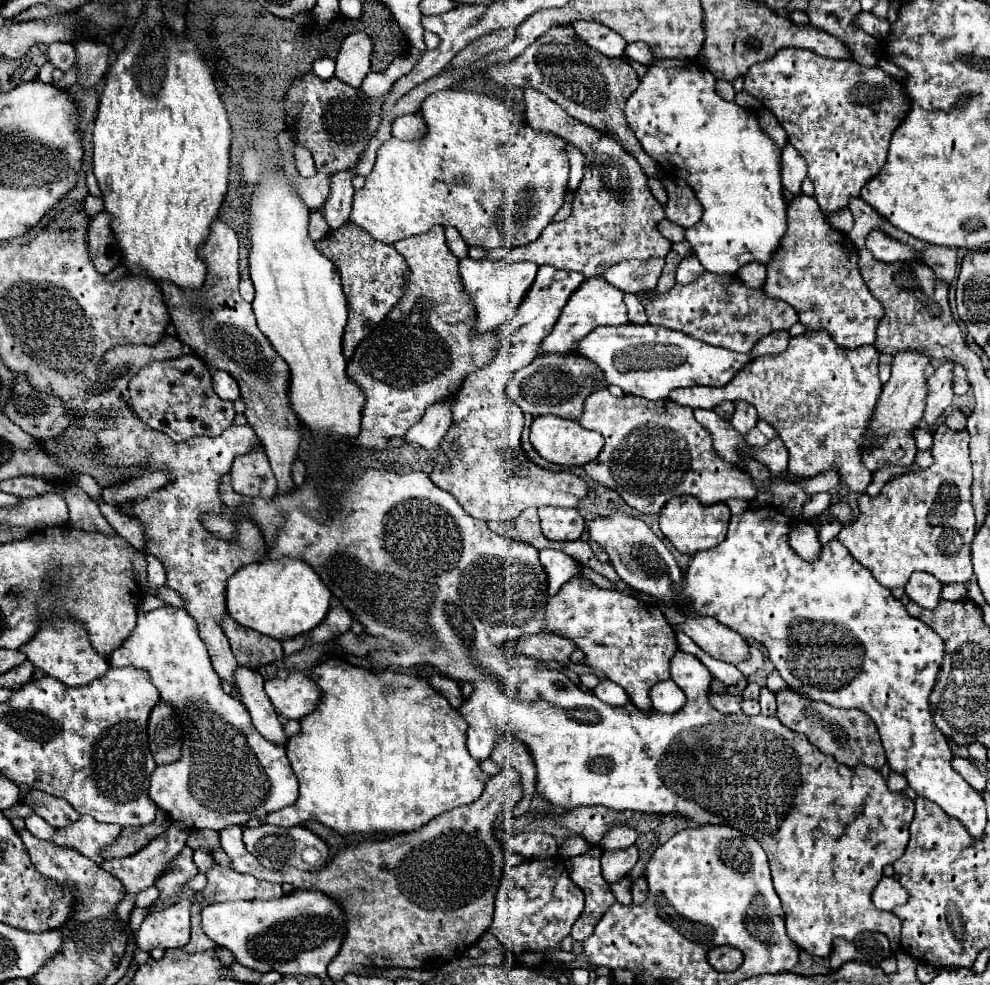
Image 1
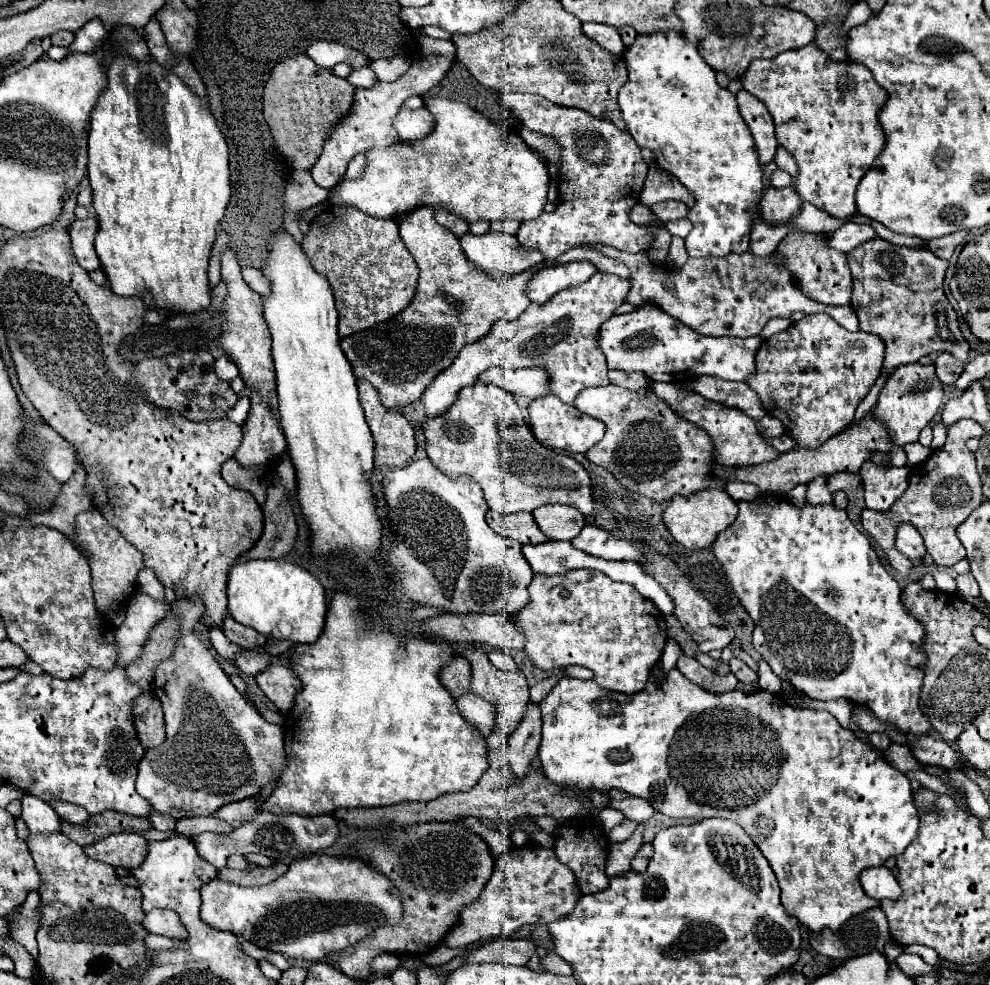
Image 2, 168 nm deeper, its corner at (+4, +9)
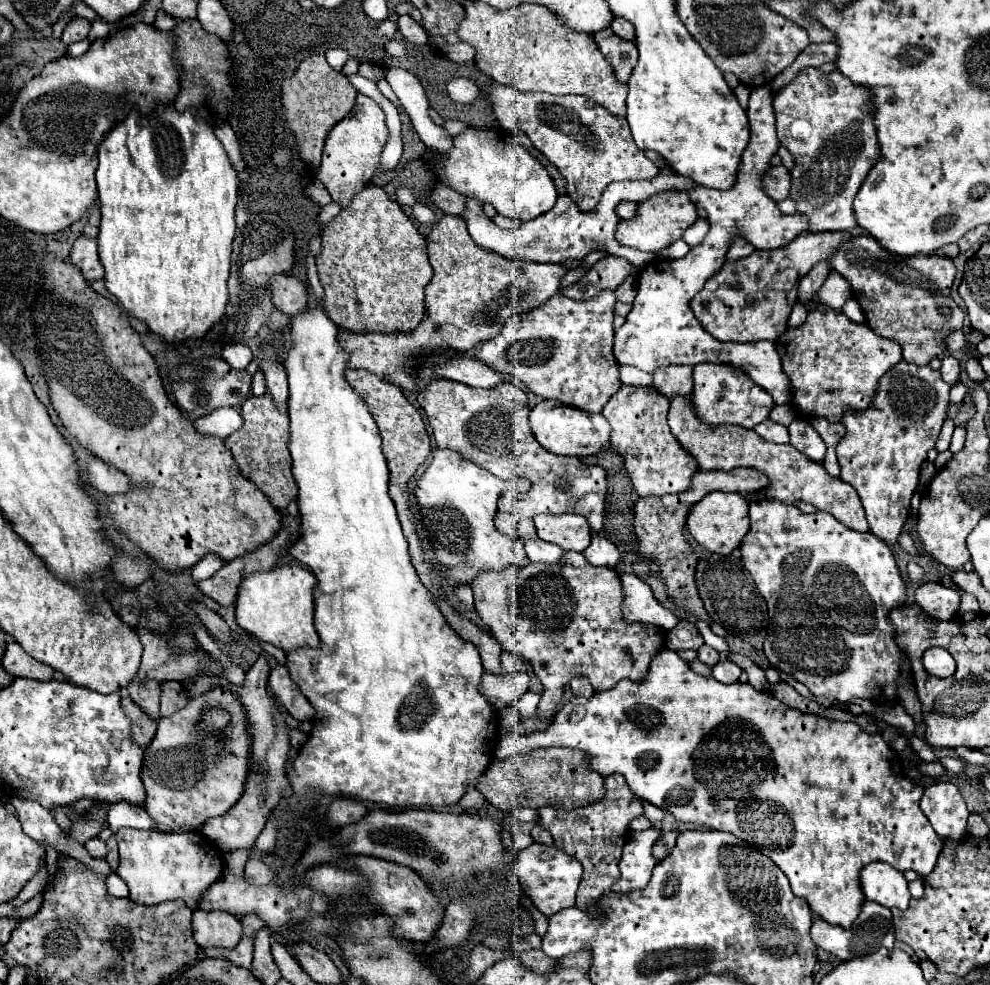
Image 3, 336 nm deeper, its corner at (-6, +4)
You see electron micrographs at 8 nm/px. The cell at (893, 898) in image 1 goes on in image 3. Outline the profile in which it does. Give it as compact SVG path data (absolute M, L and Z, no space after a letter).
M868 863L860 871L860 885L868 901L876 901L884 907L908 909L910 891L904 875L888 863Z

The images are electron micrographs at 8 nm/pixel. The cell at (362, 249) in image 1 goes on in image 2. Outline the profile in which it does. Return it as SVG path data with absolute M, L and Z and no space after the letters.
M330 208L322 212L310 226L310 232L302 240L304 252L310 256L310 262L318 272L324 272L330 280L330 286L336 296L336 308L338 308L338 334L340 338L346 338L350 334L356 334L364 328L370 328L376 324L376 320L388 320L398 310L406 308L406 304L412 300L418 280L418 266L412 254L406 250L400 234L398 224L394 220L378 220L372 216L366 216L364 212L358 212L356 208Z

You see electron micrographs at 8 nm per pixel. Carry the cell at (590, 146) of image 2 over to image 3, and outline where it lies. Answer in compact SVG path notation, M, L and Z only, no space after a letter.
M498 83L490 85L486 95L492 101L492 109L494 109L494 115L500 121L500 125L510 129L510 131L524 131L528 135L528 139L534 143L534 147L540 153L544 153L550 163L554 163L558 167L558 171L566 179L568 195L576 201L576 205L580 209L594 209L602 191L612 181L654 179L658 175L658 167L632 141L626 117L616 117L616 115L608 113L606 107L602 107L596 101L590 101L584 95L534 93L534 91L520 91L520 89L514 89L510 85L498 85Z

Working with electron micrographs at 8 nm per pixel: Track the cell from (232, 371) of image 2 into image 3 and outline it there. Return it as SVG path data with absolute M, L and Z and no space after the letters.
M232 343L232 345L226 345L222 349L222 357L234 367L234 369L246 369L248 363L252 361L252 351L248 345L244 343Z

